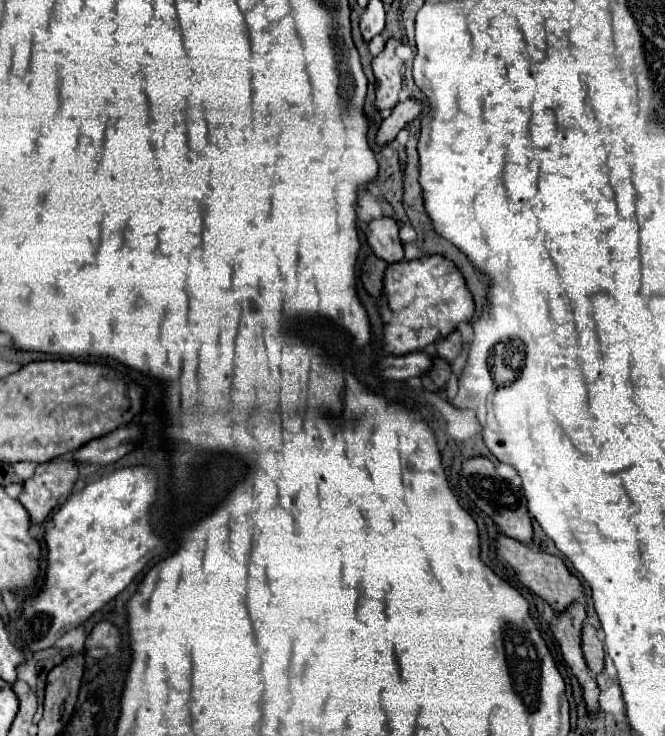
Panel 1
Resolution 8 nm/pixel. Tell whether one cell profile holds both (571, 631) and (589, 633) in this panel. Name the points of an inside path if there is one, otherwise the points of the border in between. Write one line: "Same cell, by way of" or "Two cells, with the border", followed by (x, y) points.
Two cells, with the border (586, 623), (584, 623), (582, 637), (583, 654), (587, 664), (590, 666), (591, 674), (596, 677)

